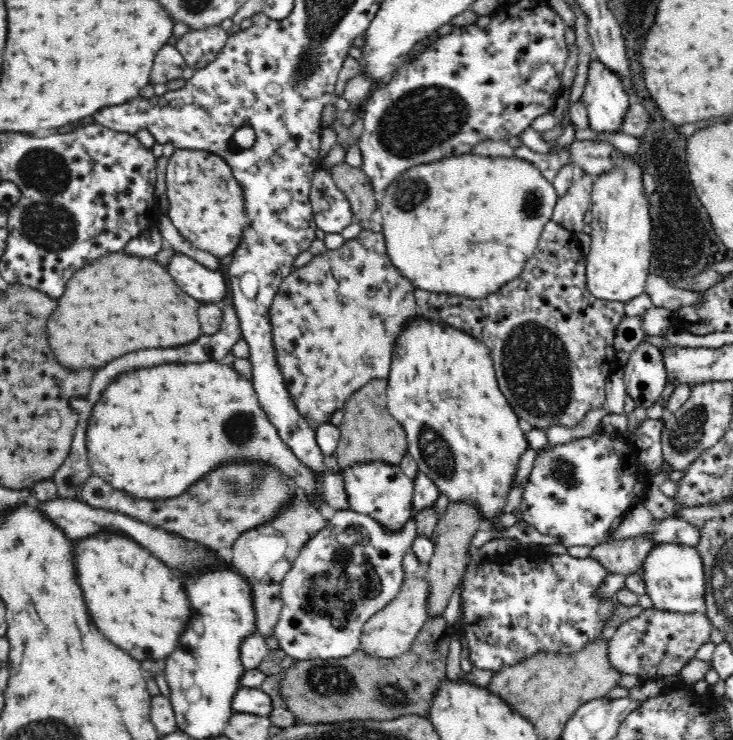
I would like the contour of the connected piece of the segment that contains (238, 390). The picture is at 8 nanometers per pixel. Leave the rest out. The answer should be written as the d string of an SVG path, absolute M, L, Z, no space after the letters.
M218 361L204 364L160 364L148 370L122 372L112 380L92 410L84 433L86 455L92 474L110 482L116 490L130 492L138 498L174 498L190 488L196 480L206 476L218 464L232 460L248 460L261 464L274 464L298 485L298 492L306 495L318 493L319 500L340 509L348 509L348 499L342 475L327 471L318 479L310 469L300 463L292 449L280 438L276 428L268 421L257 399L253 382L246 380L234 368Z

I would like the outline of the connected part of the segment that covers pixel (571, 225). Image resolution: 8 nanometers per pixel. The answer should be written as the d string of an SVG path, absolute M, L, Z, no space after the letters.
M578 171L566 194L557 198L551 220L565 228L566 232L581 232L584 214L590 209L591 192L595 176Z

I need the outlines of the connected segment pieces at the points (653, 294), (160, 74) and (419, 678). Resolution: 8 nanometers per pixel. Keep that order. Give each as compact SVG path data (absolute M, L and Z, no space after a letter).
M649 274L645 280L645 293L652 299L654 307L666 308L671 312L685 306L699 305L705 297L705 292L674 287L656 274Z
M174 40L166 43L157 53L151 68L151 84L166 84L168 80L180 78L188 63L182 53L175 47Z
M443 614L428 616L408 652L391 659L381 659L354 651L343 659L312 659L294 662L281 675L279 685L282 700L297 718L298 723L328 724L340 721L394 720L401 716L418 715L428 717L428 706L440 682L447 676L447 656L450 637L446 633L449 623Z

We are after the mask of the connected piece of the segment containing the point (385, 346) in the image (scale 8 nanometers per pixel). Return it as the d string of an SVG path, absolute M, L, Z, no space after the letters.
M364 229L359 234L337 249L326 250L318 255L313 255L310 261L302 267L294 269L280 285L279 291L276 293L272 306L270 307L270 320L273 330L273 343L276 350L276 357L280 371L284 375L284 383L286 389L290 392L290 397L294 401L296 408L300 411L300 415L310 422L329 423L331 415L343 408L344 403L350 399L356 390L359 390L364 384L367 384L371 379L388 379L389 369L392 359L392 348L396 336L403 330L406 319L416 316L418 308L416 299L414 299L415 284L394 266L385 245L385 238L382 232L374 232L369 229Z

